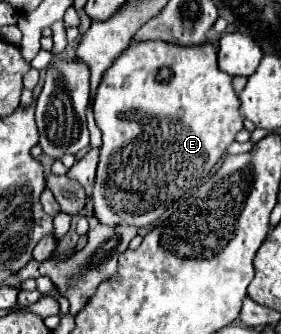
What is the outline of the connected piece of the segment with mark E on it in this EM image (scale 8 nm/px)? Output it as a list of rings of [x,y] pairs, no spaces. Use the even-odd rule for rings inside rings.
[[[164,42],[130,44],[120,58],[104,72],[96,90],[94,118],[102,130],[100,164],[92,192],[94,214],[102,224],[130,224],[144,228],[160,220],[166,210],[200,184],[216,166],[234,136],[242,130],[238,96],[232,90],[232,76],[224,74],[216,62],[212,44],[182,48]]]

